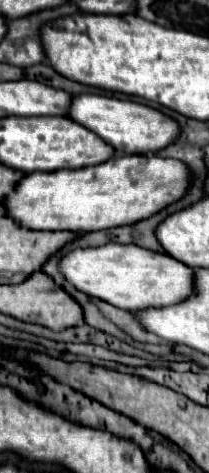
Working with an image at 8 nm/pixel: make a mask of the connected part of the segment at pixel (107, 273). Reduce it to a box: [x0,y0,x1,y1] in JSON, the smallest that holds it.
[59,242,193,310]

